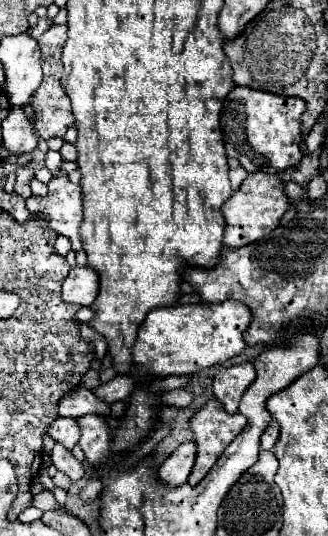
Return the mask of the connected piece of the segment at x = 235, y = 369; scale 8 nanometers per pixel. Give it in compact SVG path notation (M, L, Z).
M246 361L240 365L220 369L212 381L212 391L228 413L238 413L240 397L252 385L254 379L256 379L254 365L252 361Z

